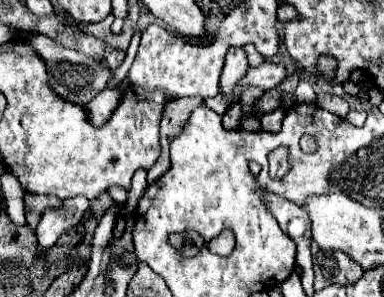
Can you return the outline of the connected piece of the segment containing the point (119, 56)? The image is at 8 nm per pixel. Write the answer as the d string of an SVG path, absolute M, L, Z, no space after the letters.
M113 49L113 51L109 51L109 53L107 53L107 57L105 57L105 65L107 65L107 69L109 69L109 71L115 71L123 59L125 59L125 53L123 53L123 51Z

